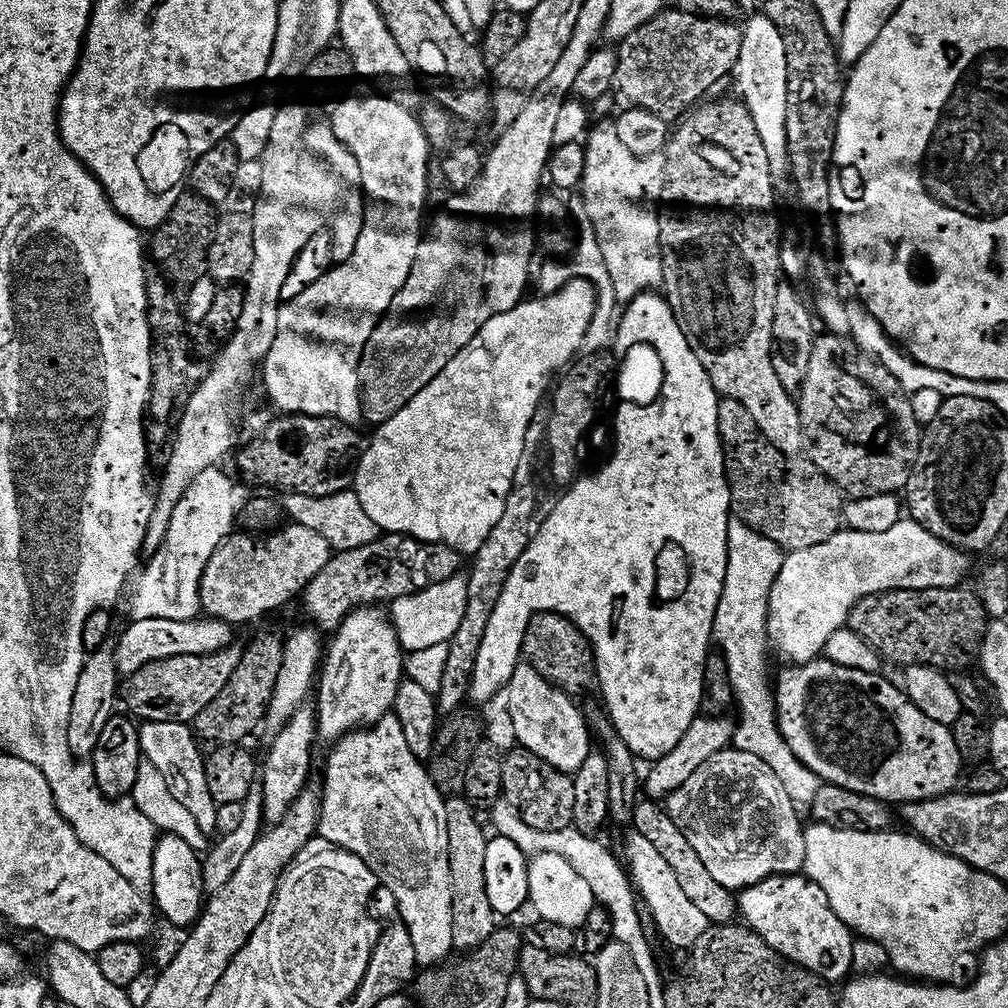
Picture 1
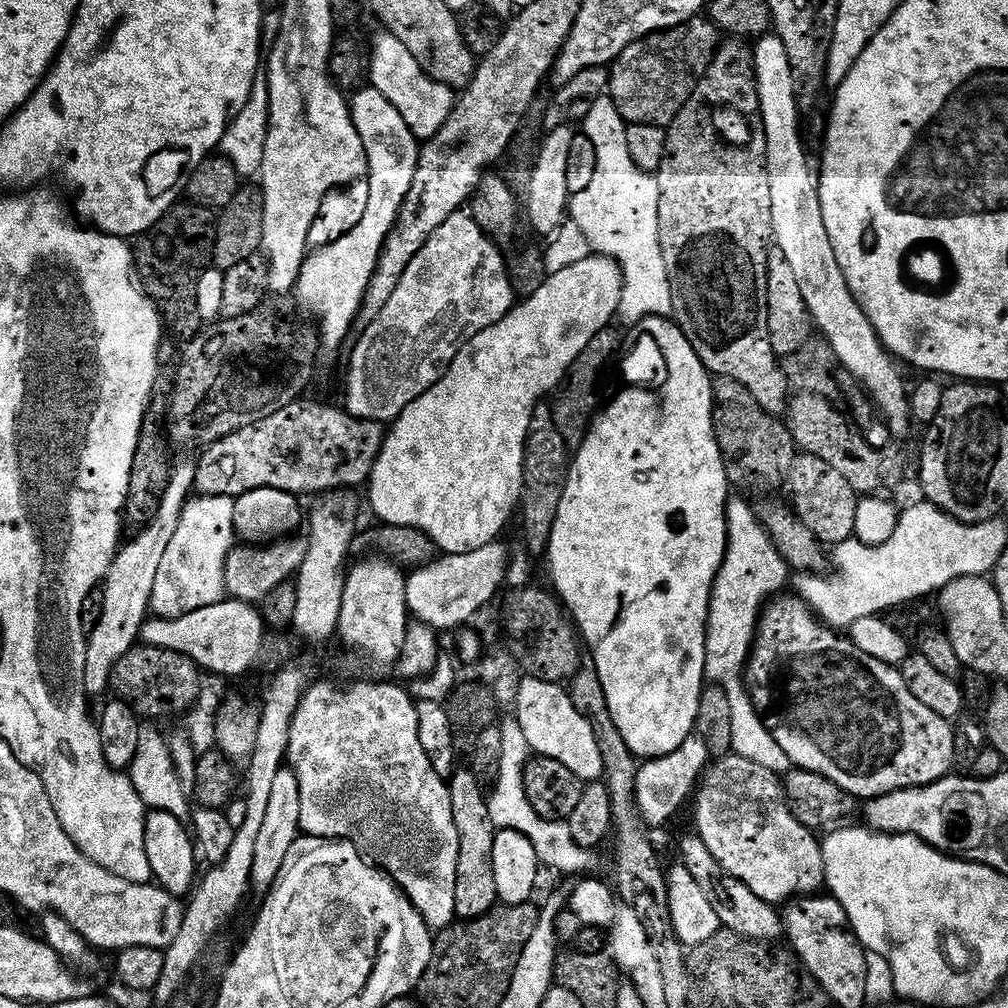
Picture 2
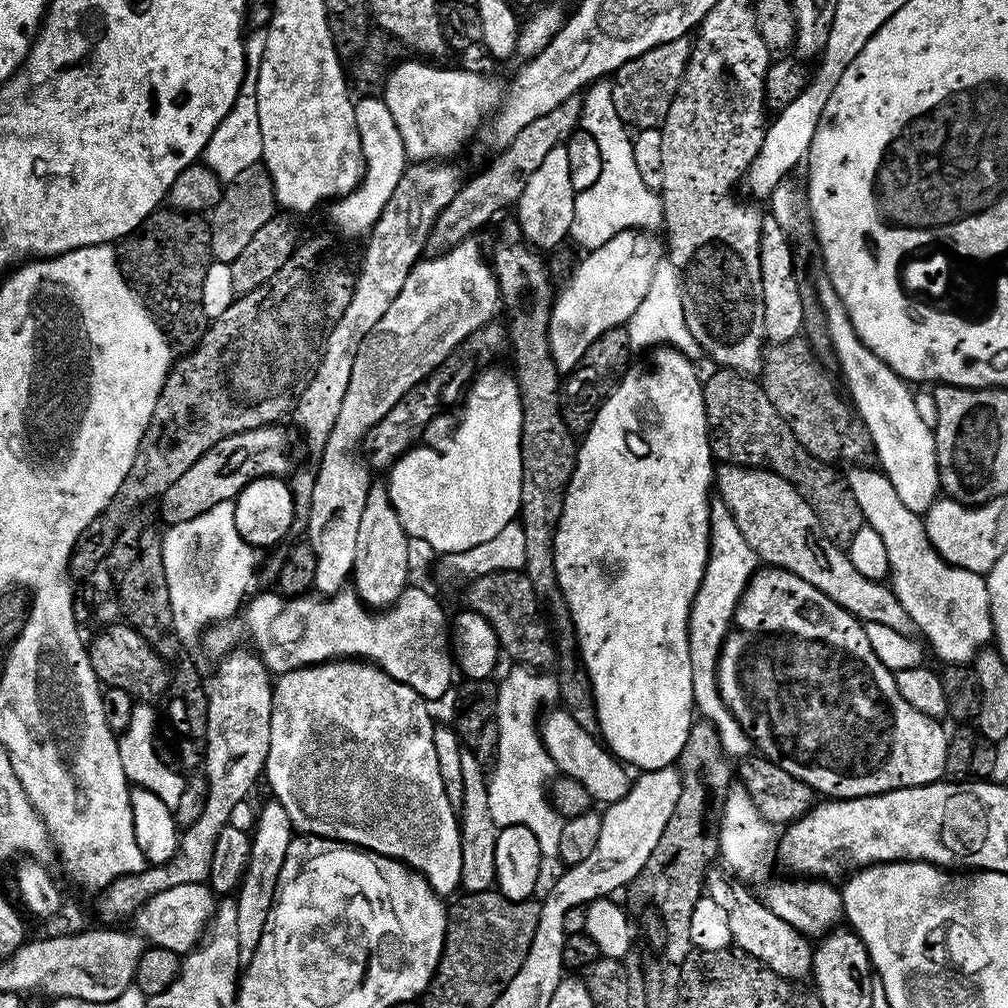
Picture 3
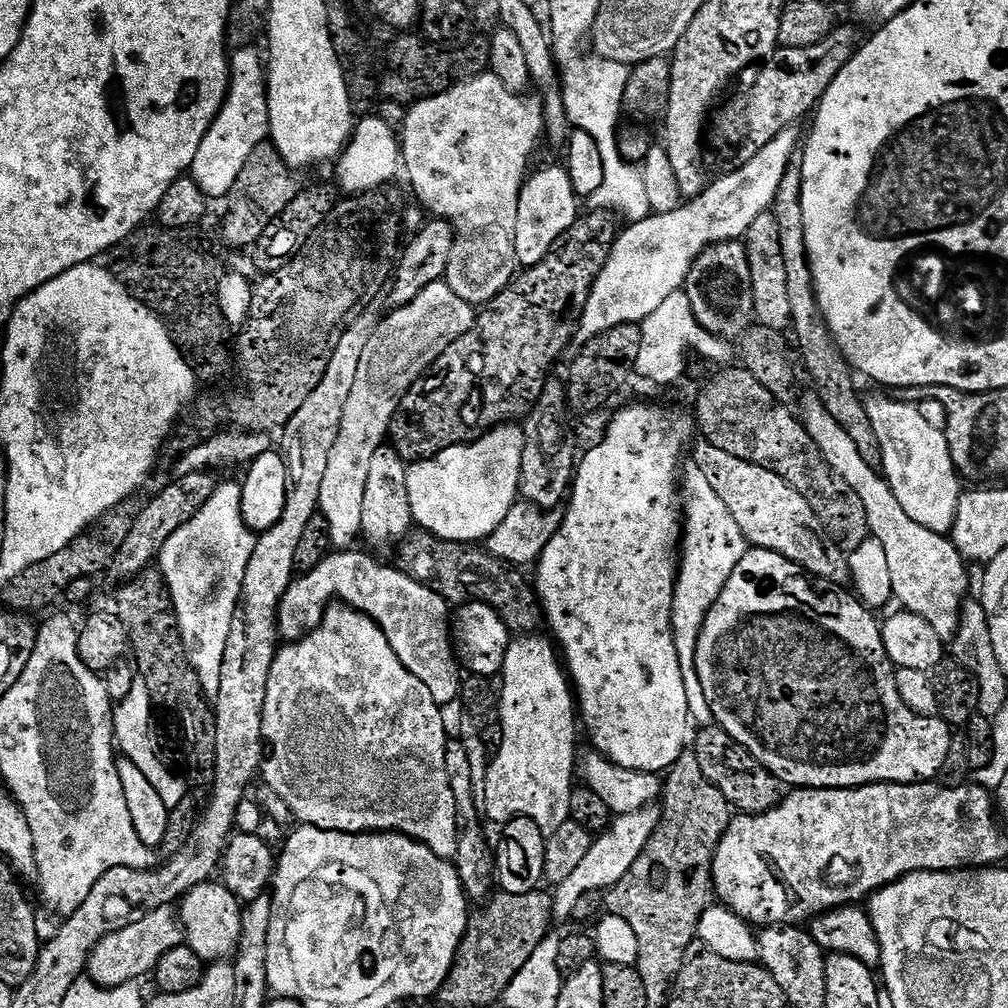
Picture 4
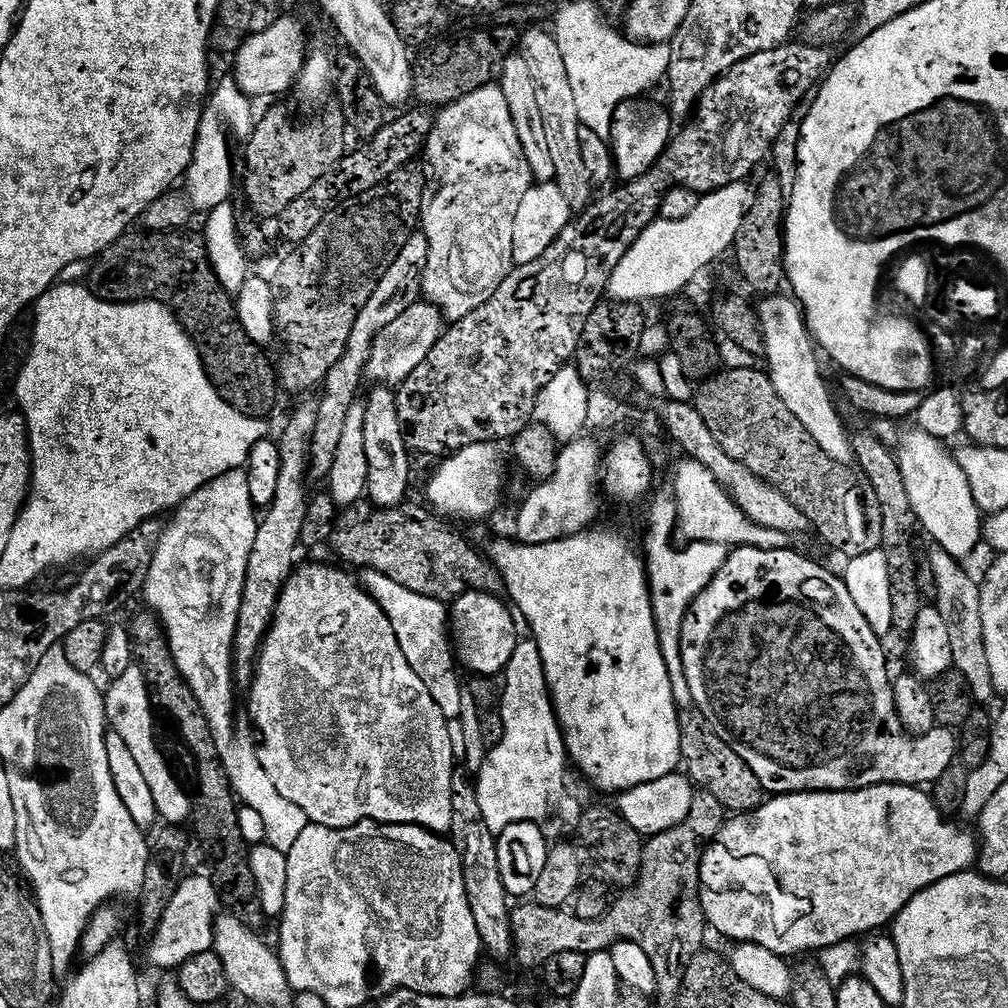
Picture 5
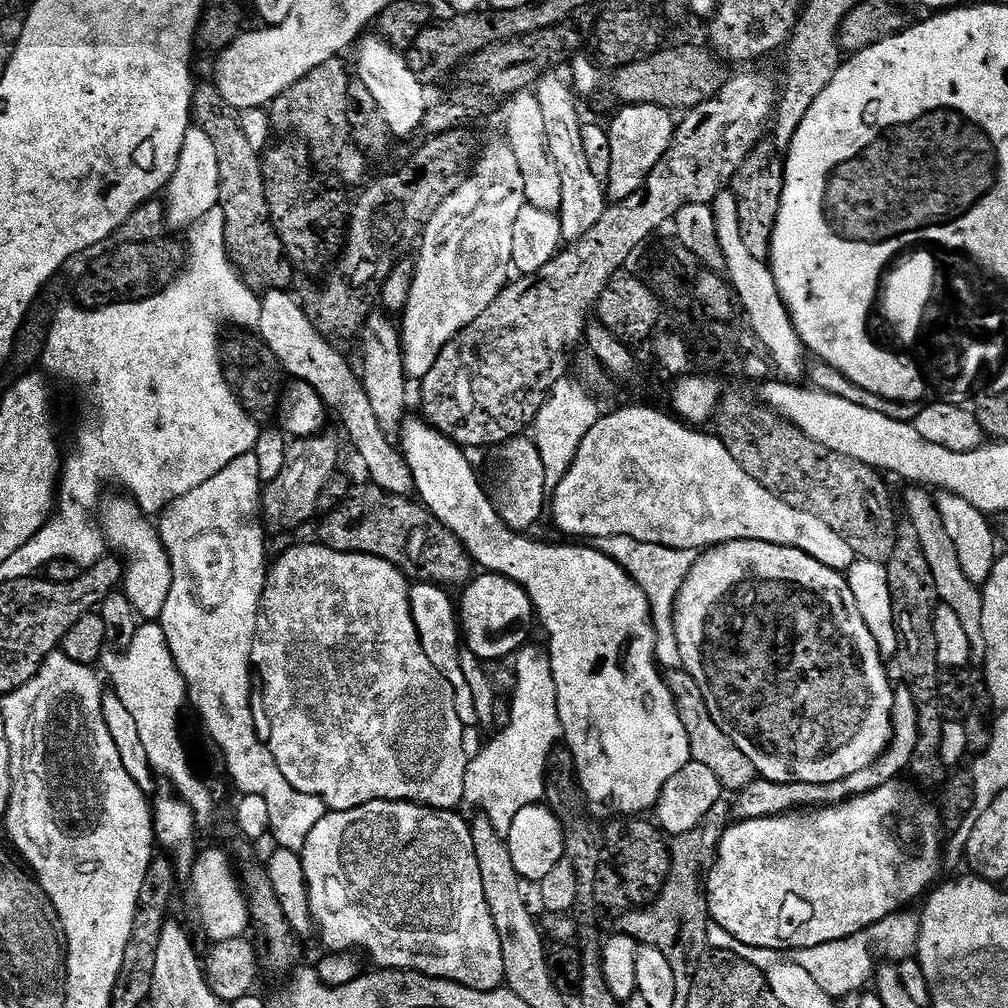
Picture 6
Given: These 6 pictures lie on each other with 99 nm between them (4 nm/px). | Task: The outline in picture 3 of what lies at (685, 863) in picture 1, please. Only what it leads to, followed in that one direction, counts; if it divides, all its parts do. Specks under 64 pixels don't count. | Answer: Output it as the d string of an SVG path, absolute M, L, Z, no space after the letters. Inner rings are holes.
M709 871L705 877L706 896L712 899L723 913L733 945L739 951L754 957L779 977L793 982L809 979L813 970L815 949L808 937L786 924L782 918L778 918L761 899L756 900L743 883L721 876L716 871Z

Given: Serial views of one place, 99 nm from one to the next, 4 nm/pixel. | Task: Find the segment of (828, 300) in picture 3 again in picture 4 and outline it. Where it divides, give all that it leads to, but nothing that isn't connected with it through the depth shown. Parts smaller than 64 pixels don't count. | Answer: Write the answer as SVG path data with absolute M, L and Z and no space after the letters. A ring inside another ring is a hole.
M870 395L866 403L884 459L882 476L898 498L899 505L918 522L918 526L941 534L951 533L962 495L962 477L950 458L950 446L943 431L929 426L915 403L903 404L900 400L883 400L880 396Z

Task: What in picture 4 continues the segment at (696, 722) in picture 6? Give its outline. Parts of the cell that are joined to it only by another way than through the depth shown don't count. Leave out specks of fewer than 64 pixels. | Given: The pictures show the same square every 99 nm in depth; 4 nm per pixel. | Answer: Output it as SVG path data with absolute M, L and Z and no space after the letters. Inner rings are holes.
M708 726L700 730L696 736L694 751L698 766L702 766L702 774L706 774L706 778L711 784L718 786L718 790L722 790L722 798L726 798L726 802L731 804L737 813L757 816L780 803L780 781L770 774L770 770L763 768L743 746L735 744L719 728Z

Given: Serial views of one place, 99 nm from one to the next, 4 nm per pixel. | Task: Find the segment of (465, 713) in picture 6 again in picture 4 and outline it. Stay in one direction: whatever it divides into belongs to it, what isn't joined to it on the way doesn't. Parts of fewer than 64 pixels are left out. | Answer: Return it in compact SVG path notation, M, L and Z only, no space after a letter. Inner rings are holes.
M341 549L331 551L327 558L310 572L299 575L293 579L287 588L279 606L277 616L277 633L287 643L296 643L303 640L310 632L321 624L324 611L336 598L348 607L355 609L370 617L386 634L391 649L397 654L399 661L406 666L406 670L414 674L434 698L436 704L442 708L447 704L456 702L462 687L462 674L459 661L455 655L454 645L451 641L450 606L446 600L441 598L431 587L419 583L408 573L399 568L386 566L378 562L374 557L358 552L358 549Z

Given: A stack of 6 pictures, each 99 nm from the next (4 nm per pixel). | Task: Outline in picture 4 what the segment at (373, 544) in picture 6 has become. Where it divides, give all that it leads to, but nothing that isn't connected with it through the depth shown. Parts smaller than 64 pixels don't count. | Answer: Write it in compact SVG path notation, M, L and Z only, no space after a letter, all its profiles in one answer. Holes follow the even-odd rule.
M416 530L411 533L399 545L400 562L398 568L412 576L419 583L431 587L438 595L448 602L449 605L459 606L469 603L470 597L473 601L488 604L506 622L509 633L532 634L542 624L542 605L537 597L536 589L523 576L523 571L517 570L513 565L506 564L496 556L491 556L480 546L469 546L467 544L456 544L453 540L439 540L437 536L431 536L429 532Z

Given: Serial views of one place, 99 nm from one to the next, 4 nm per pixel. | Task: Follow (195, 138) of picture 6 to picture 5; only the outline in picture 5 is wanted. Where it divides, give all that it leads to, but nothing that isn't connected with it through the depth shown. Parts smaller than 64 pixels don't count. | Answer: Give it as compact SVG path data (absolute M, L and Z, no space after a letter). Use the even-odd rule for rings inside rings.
M228 78L220 85L211 89L208 103L205 107L198 134L196 149L192 155L192 165L186 173L186 191L192 199L192 207L197 213L213 212L218 206L229 203L232 196L232 148L228 145L228 124L241 138L251 136L258 119L257 113L252 113L253 101L236 84L235 79Z

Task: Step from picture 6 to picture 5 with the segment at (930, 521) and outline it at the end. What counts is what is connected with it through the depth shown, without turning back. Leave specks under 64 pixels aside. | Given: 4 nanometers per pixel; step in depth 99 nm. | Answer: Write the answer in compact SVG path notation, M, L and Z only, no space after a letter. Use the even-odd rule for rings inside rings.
M936 546L933 552L928 556L928 568L932 571L932 584L936 587L936 600L934 607L942 614L942 618L946 618L946 627L950 633L950 654L952 655L952 667L966 678L966 682L970 682L970 690L972 691L973 701L980 706L988 706L992 696L997 695L994 682L990 678L990 661L986 658L986 642L982 634L982 598L980 597L980 584L963 568L961 561L957 557L948 553L947 549Z

